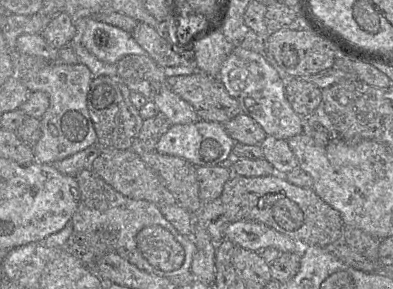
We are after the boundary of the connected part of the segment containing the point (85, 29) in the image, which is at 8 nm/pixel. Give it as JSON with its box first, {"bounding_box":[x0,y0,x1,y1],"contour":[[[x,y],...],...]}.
{"bounding_box":[77,18,146,64],"contour":[[[94,18],[79,19],[77,40],[96,58],[116,64],[125,55],[146,55],[131,33]]]}

